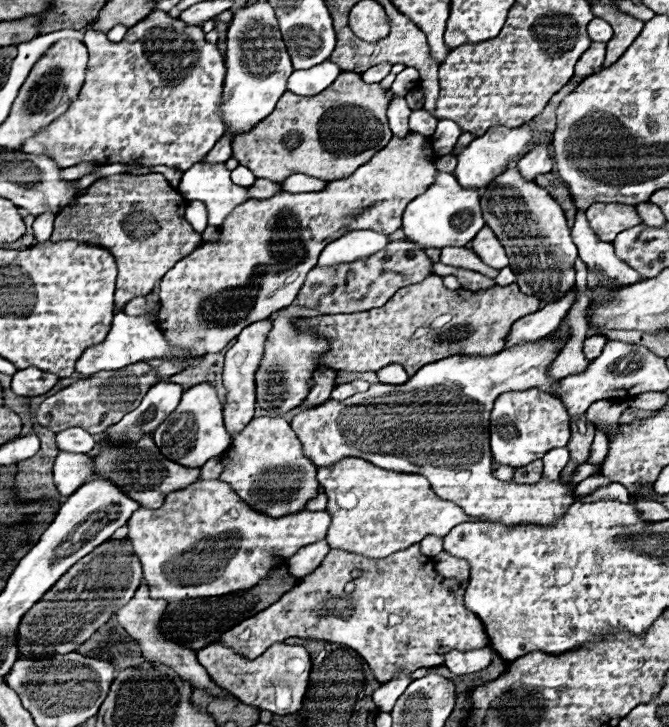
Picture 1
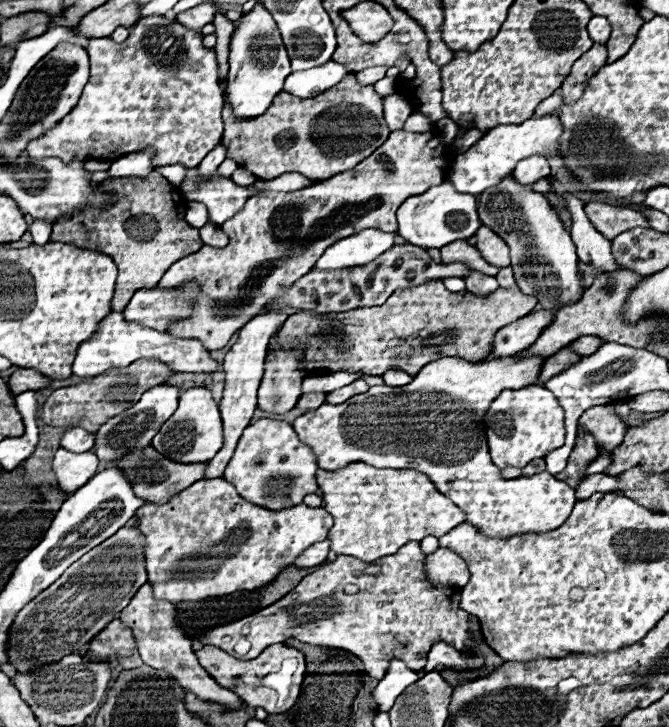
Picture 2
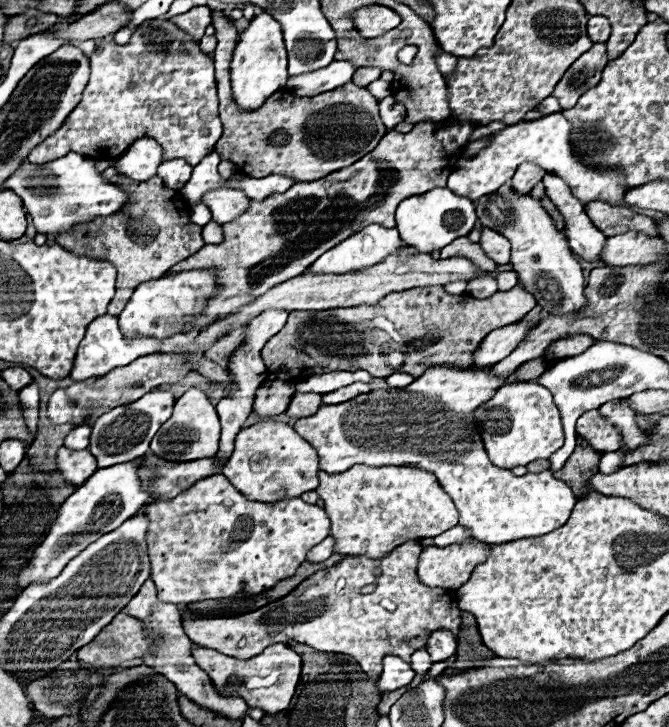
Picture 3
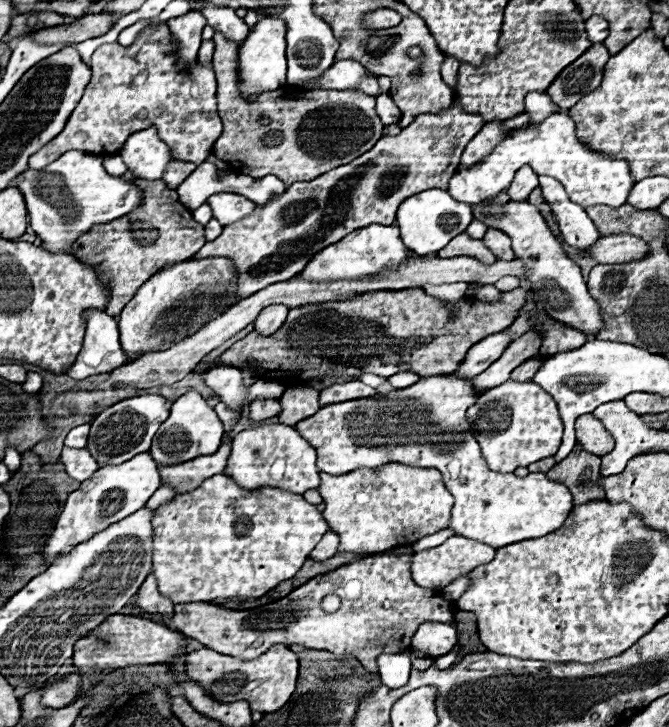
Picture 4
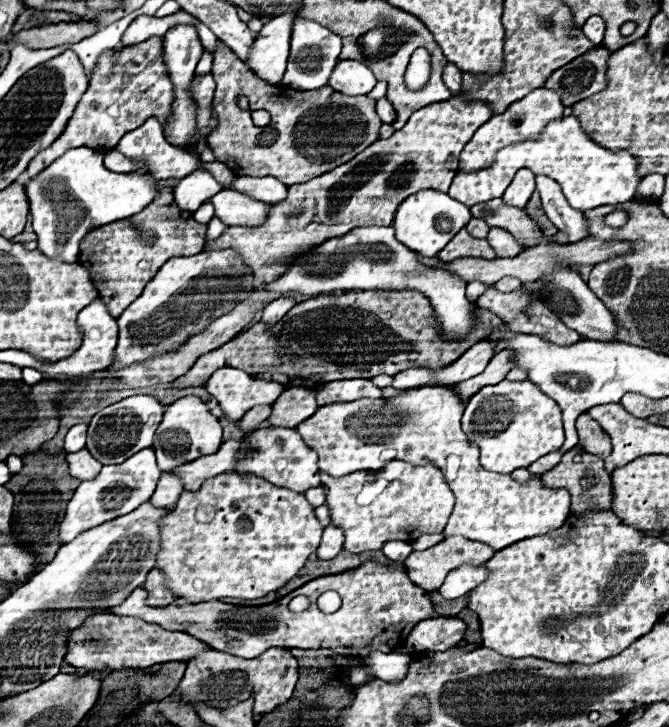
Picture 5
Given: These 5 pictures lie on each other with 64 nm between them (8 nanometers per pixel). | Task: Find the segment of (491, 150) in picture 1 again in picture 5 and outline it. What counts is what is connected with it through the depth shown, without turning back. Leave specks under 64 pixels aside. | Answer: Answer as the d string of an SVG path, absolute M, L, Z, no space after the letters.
M566 116L564 120L556 120L548 124L540 140L514 144L514 148L502 148L496 154L492 168L472 174L458 172L452 180L448 194L466 206L500 198L508 188L508 184L512 182L512 176L520 168L530 168L534 174L544 174L554 178L562 186L562 192L570 200L570 206L582 212L604 204L622 204L632 200L642 180L642 176L638 176L636 156L632 156L626 150L602 148L600 144L590 140L590 136L582 130L576 116Z

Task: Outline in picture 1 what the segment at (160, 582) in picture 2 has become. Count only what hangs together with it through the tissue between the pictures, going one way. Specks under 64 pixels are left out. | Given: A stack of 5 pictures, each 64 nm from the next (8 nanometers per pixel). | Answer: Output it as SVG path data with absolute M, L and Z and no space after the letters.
M198 480L184 490L168 494L162 508L138 508L128 520L128 538L132 540L132 548L142 562L144 584L148 584L150 596L164 598L168 602L180 602L208 596L224 596L256 586L262 578L270 574L274 566L286 562L300 548L324 540L330 522L332 518L326 510L300 510L294 514L272 518L258 510L252 510L246 502L242 502L230 488L230 484L222 480Z

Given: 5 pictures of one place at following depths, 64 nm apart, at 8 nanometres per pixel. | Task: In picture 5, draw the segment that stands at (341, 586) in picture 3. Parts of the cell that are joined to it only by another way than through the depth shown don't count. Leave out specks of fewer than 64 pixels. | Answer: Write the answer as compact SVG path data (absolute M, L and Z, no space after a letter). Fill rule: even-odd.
M366 562L360 568L336 574L336 576L320 576L318 580L310 580L308 584L296 588L294 592L290 592L288 596L266 604L266 606L234 606L234 604L224 604L224 602L198 602L198 604L188 604L184 598L176 598L170 606L164 608L152 608L146 604L148 592L144 590L144 586L138 586L136 590L132 590L132 594L128 594L124 598L124 602L120 602L118 606L108 608L106 612L116 614L116 616L132 616L132 618L140 618L148 624L160 624L162 628L174 630L174 632L188 632L190 636L200 636L200 640L208 640L208 644L212 644L214 650L220 652L228 652L232 656L240 656L240 658L256 658L260 656L264 650L276 646L276 648L332 648L336 654L340 656L368 656L368 652L380 650L380 652L390 652L394 650L394 646L402 640L406 628L408 632L420 622L420 620L428 620L434 616L440 616L434 612L432 602L428 600L428 592L418 588L406 574L404 564L396 562L396 564L378 564L378 562ZM334 590L340 594L342 598L342 606L340 610L332 612L332 614L324 614L318 610L316 600L320 594ZM294 596L308 596L310 598L310 608L300 612L300 614L292 614L288 610L288 602Z

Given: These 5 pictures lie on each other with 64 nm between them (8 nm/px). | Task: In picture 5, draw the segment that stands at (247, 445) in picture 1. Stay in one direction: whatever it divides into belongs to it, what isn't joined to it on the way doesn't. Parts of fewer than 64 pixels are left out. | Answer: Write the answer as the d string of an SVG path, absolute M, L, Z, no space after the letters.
M272 426L260 428L260 430L254 430L252 434L246 434L242 442L248 444L250 448L256 448L256 454L242 458L234 472L256 474L276 486L284 486L296 492L306 492L308 488L320 486L320 470L316 466L318 456L304 444L304 440L300 440L294 428L272 428Z

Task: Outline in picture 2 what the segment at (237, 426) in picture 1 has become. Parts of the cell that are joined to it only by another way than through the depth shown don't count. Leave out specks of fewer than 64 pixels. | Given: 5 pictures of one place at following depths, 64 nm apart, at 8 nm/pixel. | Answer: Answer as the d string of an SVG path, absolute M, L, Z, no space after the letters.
M270 310L262 316L254 316L250 322L246 322L240 330L238 342L232 346L232 350L226 354L226 360L222 362L224 374L226 374L226 388L224 388L224 398L220 400L218 408L222 414L222 426L224 426L224 446L220 452L208 462L206 468L206 478L220 478L224 474L224 468L228 460L234 454L234 448L238 444L238 436L242 430L248 426L254 410L256 410L256 390L260 386L260 380L264 376L264 358L266 358L266 346L270 336L284 324L288 314Z

